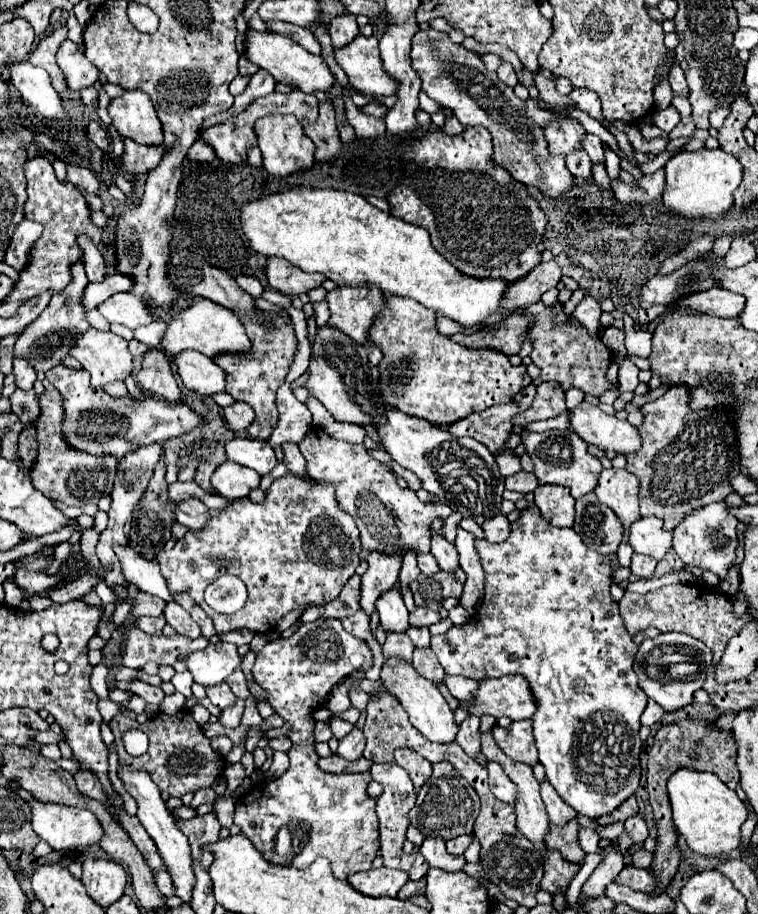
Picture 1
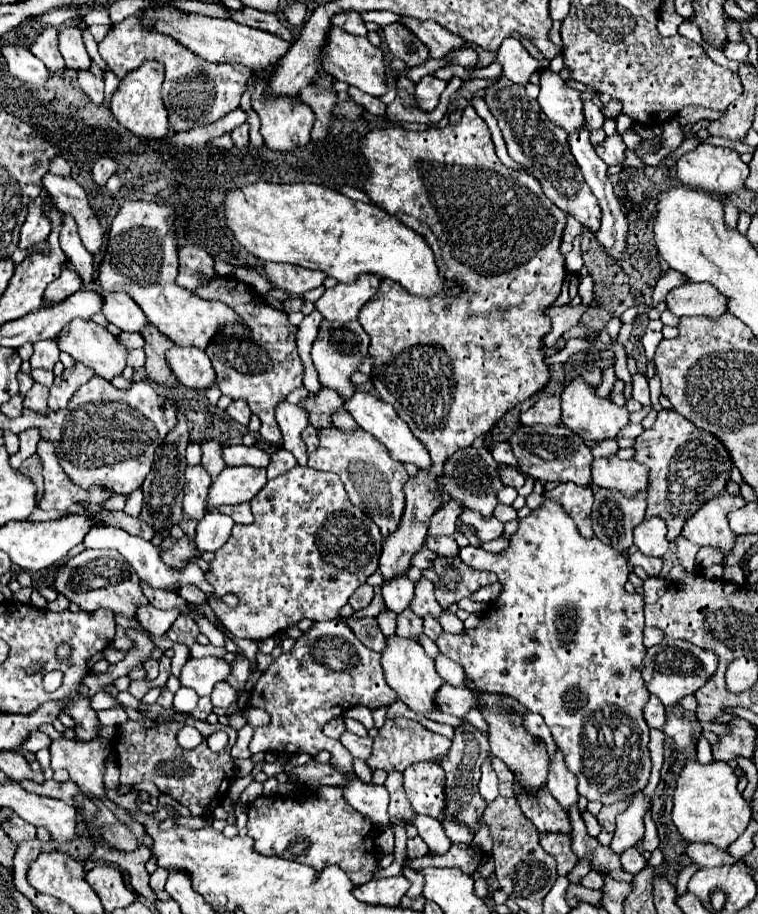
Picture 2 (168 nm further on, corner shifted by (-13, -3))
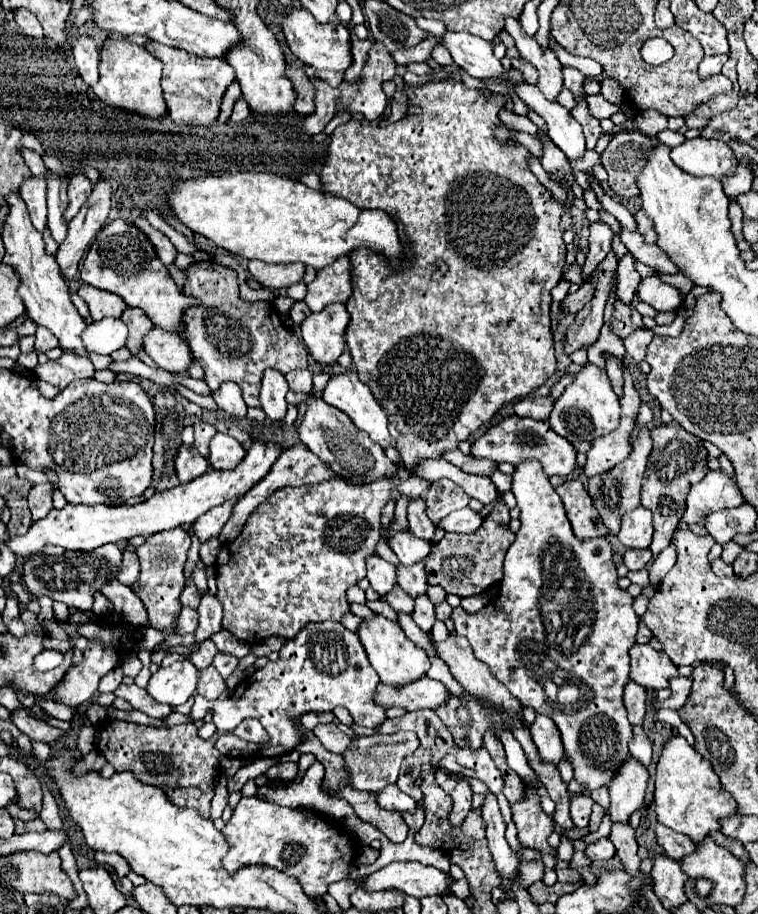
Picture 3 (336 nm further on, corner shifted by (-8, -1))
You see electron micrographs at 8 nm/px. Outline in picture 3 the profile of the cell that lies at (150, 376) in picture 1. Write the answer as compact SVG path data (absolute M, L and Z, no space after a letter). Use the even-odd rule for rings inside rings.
M127 307L121 313L121 321L127 325L129 329L129 337L127 337L127 349L135 355L141 351L143 347L143 335L147 335L151 331L151 319L141 311L141 309L131 309Z

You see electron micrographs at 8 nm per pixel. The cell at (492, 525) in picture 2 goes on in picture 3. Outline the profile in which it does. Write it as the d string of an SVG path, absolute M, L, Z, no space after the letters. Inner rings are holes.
M465 507L449 513L449 517L443 517L443 521L439 521L435 527L445 529L447 533L473 533L481 527L481 521L483 517L479 513L475 513L471 507Z

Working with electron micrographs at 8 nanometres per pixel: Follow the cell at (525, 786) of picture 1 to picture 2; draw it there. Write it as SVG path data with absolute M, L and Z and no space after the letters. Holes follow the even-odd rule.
M486 709L482 711L484 719L490 725L490 751L494 757L502 759L508 769L514 773L516 777L516 785L528 793L536 793L540 789L544 789L544 779L548 779L548 755L546 755L546 747L536 747L532 743L532 735L528 735L522 727L522 717L512 713L512 715L492 715Z

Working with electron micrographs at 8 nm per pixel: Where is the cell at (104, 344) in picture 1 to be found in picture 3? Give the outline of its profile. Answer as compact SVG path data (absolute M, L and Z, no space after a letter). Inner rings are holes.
M19 191L7 193L7 205L9 205L9 213L7 213L7 221L3 225L3 233L1 233L5 249L7 249L3 263L11 265L21 281L19 295L25 303L27 315L37 325L51 329L51 333L59 339L59 345L65 351L75 351L77 355L87 357L89 351L83 347L83 341L81 341L81 333L85 331L87 325L85 325L83 317L77 313L75 305L71 303L71 297L69 297L63 277L59 277L59 265L55 265L55 253L49 255L45 251L43 235L37 229L33 229L29 213L27 213L27 205L23 205Z

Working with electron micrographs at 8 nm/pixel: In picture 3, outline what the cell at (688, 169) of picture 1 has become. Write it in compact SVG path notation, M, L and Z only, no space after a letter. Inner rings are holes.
M695 137L687 139L683 145L671 149L673 163L693 175L711 175L711 177L725 177L735 171L739 165L733 157L731 147L721 139L705 139Z

